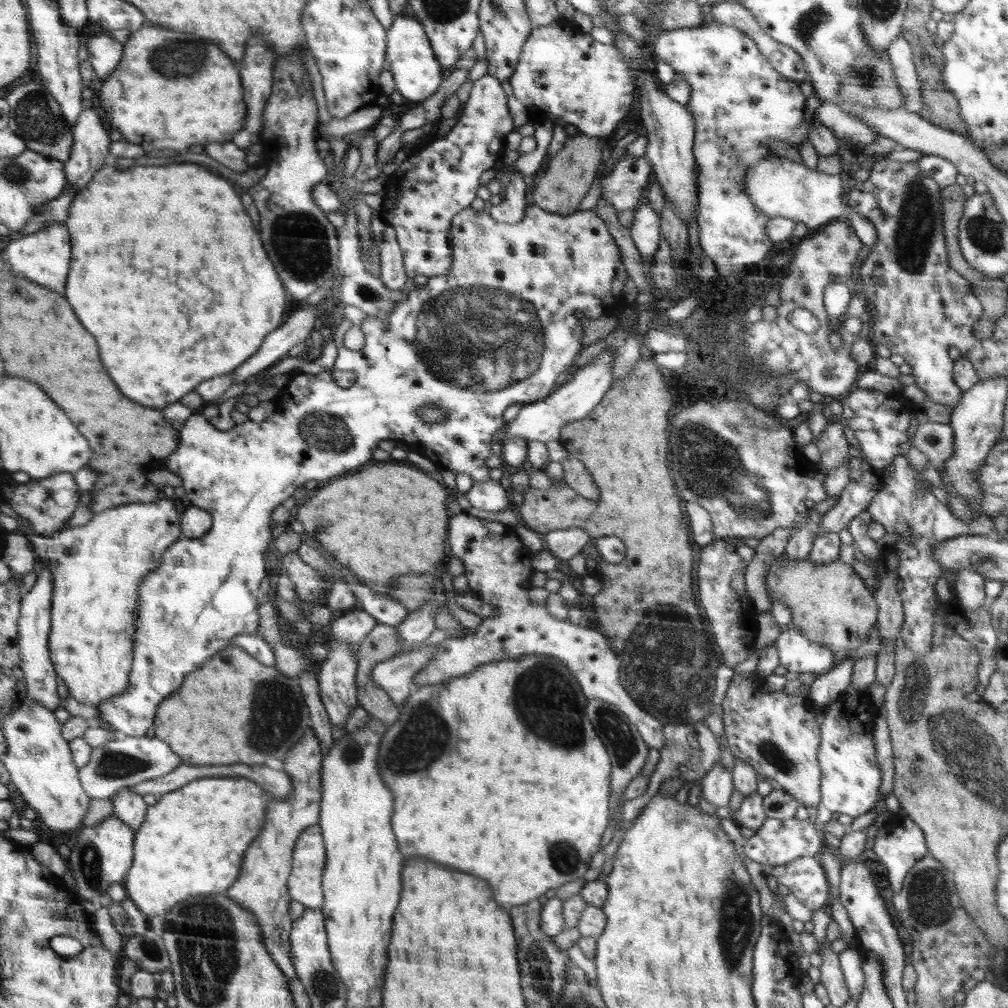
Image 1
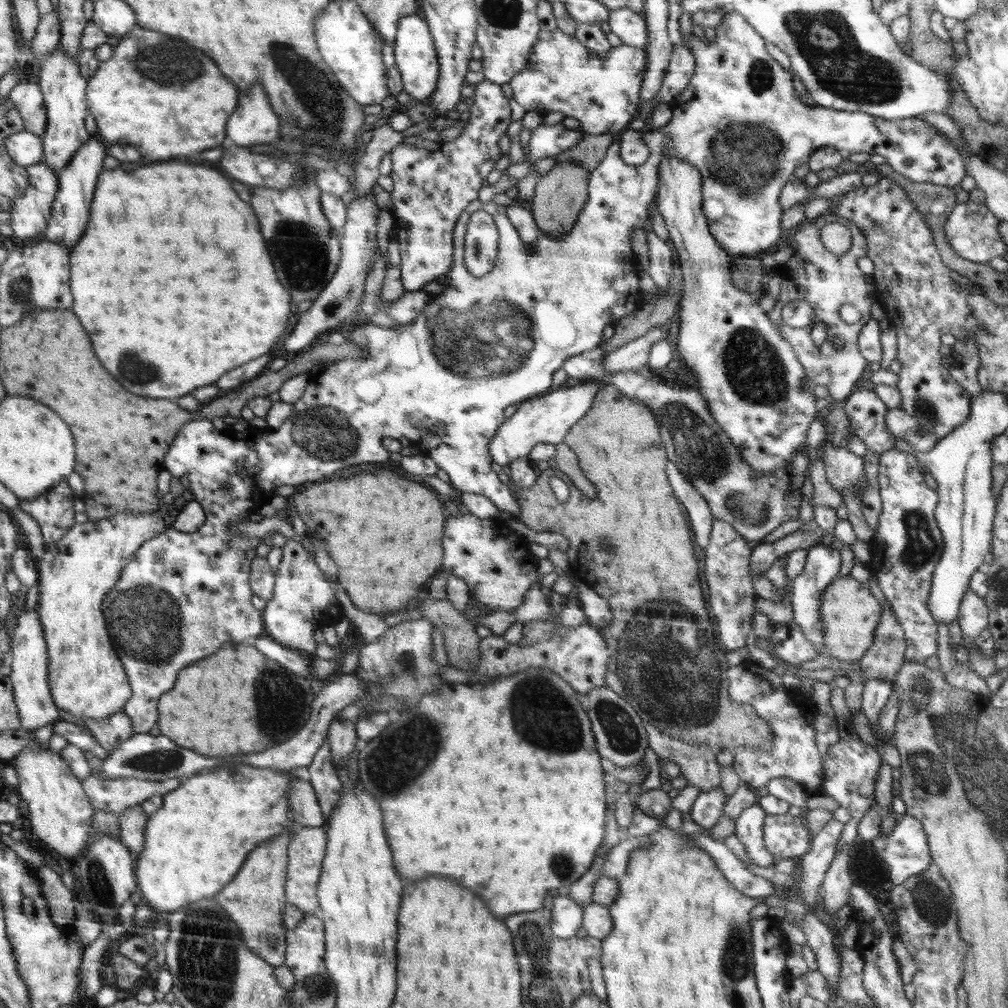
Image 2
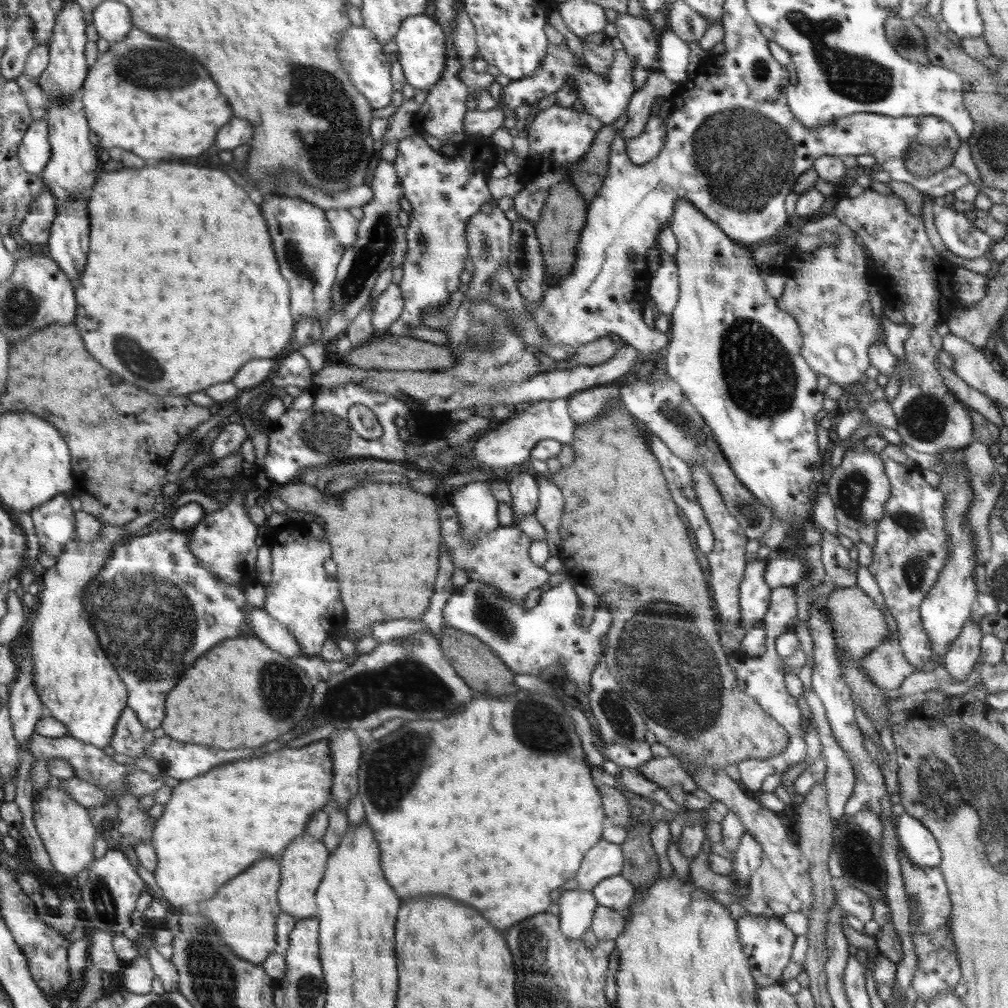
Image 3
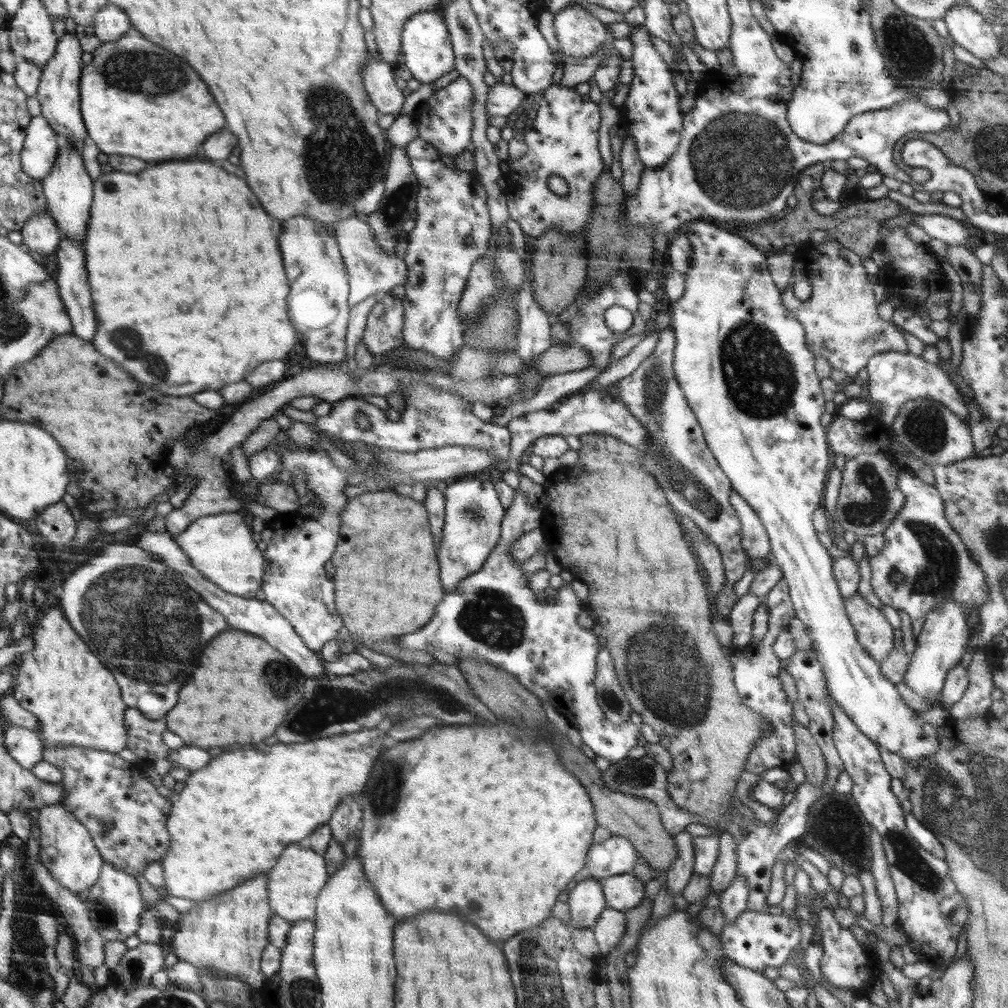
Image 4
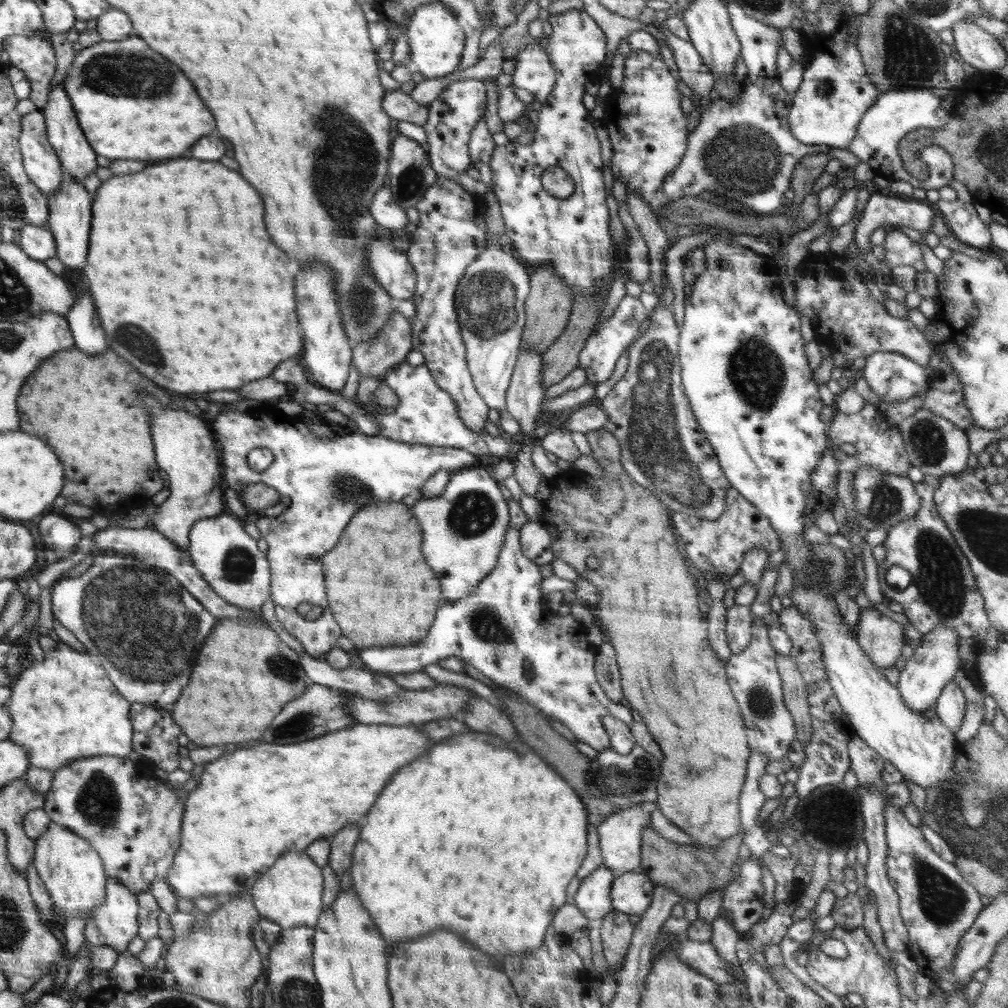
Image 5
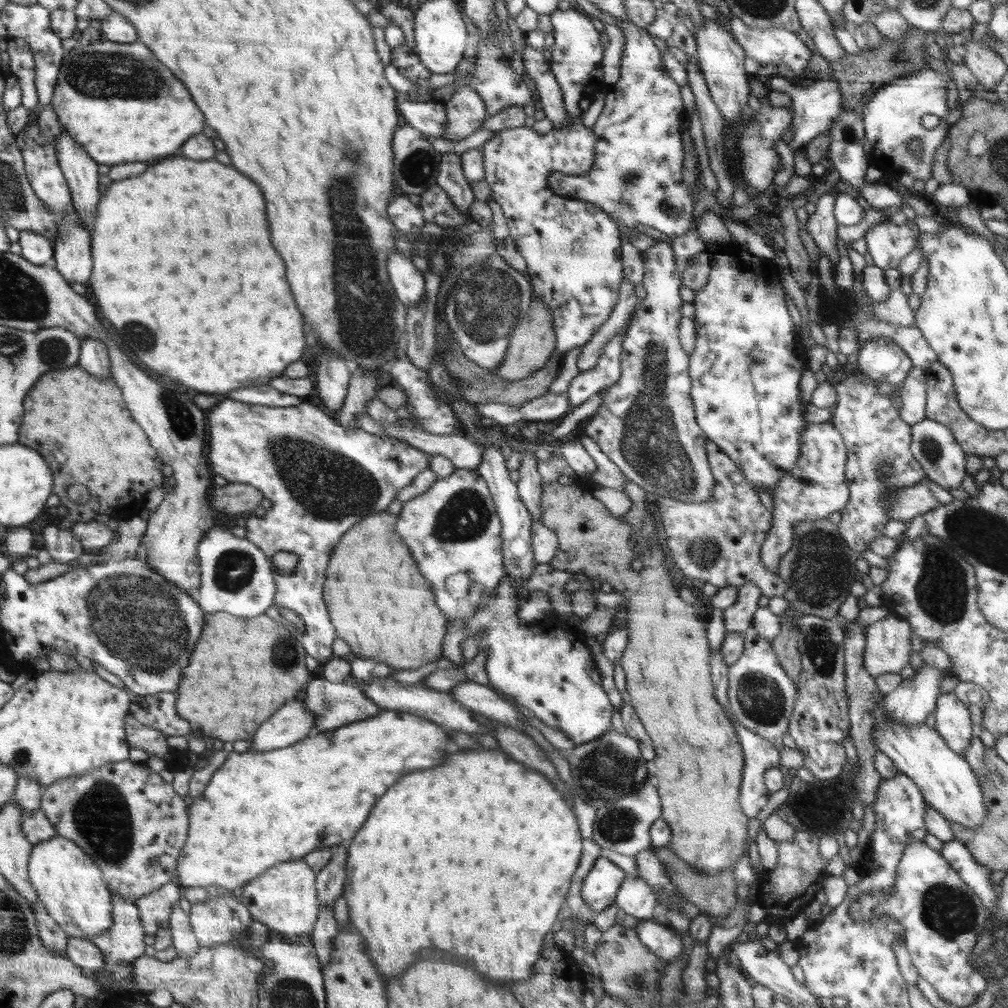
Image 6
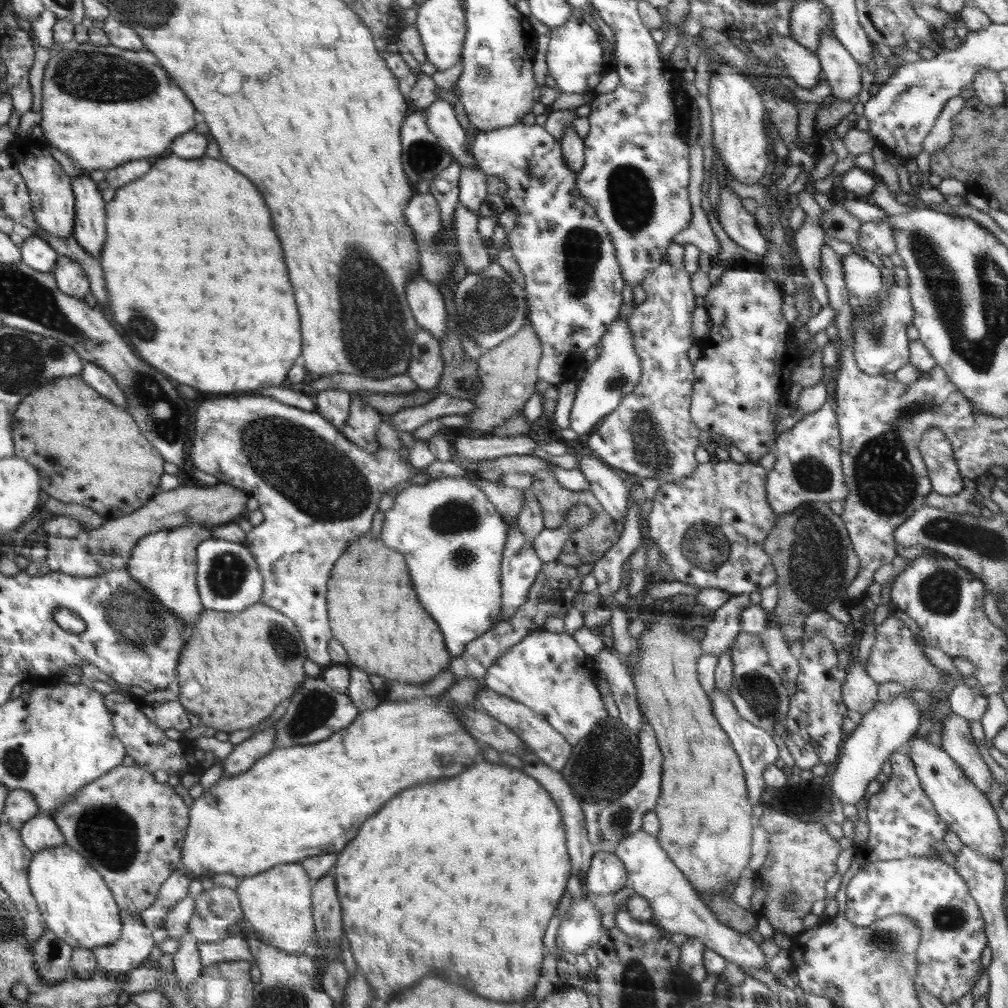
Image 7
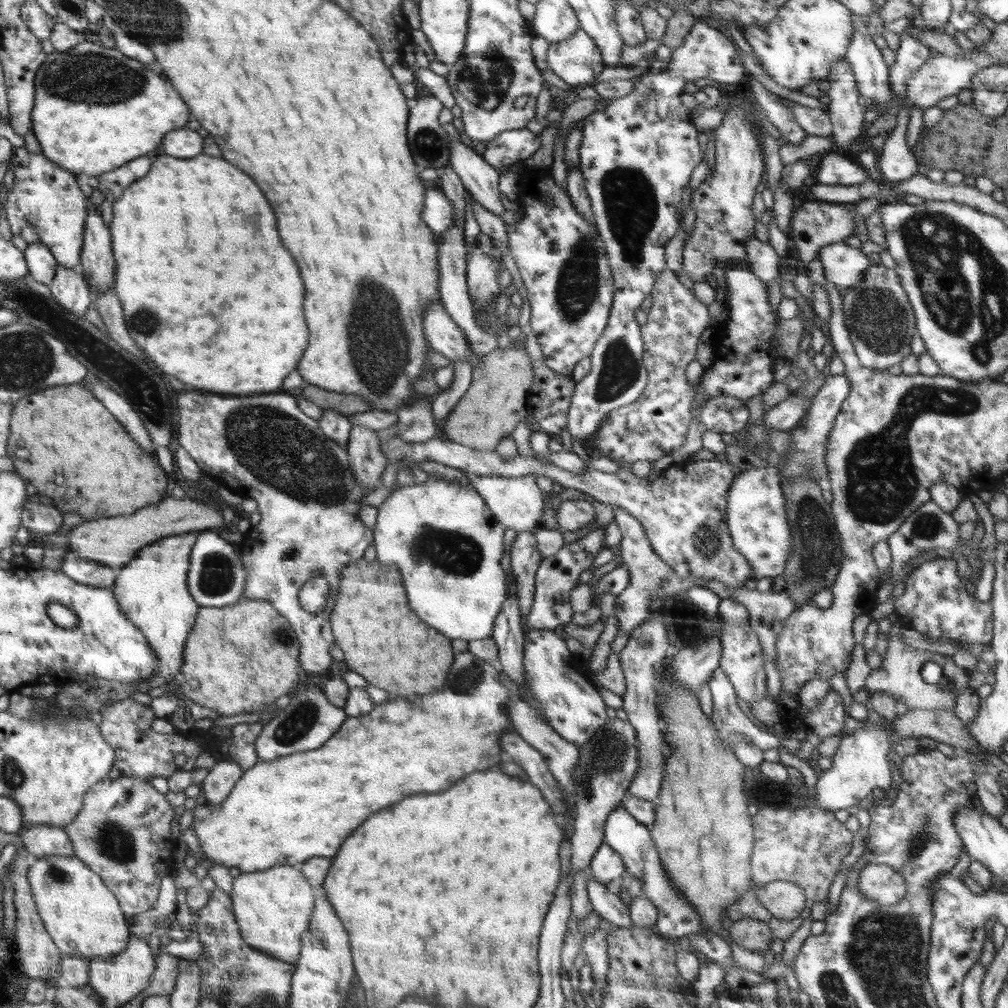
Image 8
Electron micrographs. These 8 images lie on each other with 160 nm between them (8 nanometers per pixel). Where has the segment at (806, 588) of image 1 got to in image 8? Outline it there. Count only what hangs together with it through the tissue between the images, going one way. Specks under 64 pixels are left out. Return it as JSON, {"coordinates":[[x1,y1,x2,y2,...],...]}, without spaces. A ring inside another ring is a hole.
{"coordinates":[[897,622,892,623,890,634,888,634,888,650,886,655,882,659,882,666,878,669,874,669,866,679,865,686,872,692,874,690,883,690,888,694,891,694,897,701,902,700,906,705,908,711,914,709,926,709,926,710,955,710,955,700,957,696,970,684,970,675,958,667,952,656,943,655,937,652,922,651,911,648,904,644,901,639,901,635,904,633,904,628],[926,662,936,662,942,666,944,670,944,676,948,680,954,682,952,691,943,691,936,685,926,684,922,678,920,678,920,668,926,664]]}

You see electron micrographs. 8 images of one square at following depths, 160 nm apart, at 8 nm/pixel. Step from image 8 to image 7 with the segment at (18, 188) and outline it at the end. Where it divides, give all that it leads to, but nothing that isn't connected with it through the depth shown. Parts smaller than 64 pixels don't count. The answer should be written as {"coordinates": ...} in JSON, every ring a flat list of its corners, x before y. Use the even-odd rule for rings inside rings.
{"coordinates":[[42,145,42,150,28,150,26,156,17,160,17,168,27,183,28,194,31,196,31,211,35,215,37,228,56,238,68,238,74,235,74,204,77,204,73,186,70,186,70,176,60,168,60,164,52,158,48,145]]}

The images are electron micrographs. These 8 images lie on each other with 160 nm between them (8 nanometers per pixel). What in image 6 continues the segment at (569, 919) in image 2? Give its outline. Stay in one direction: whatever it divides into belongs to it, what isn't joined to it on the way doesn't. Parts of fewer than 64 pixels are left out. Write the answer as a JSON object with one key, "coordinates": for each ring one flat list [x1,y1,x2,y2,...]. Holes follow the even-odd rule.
{"coordinates":[[606,857,598,858,584,879,582,900,588,908,592,908,594,914,606,910,615,903,618,889,627,876,620,866,616,866]]}

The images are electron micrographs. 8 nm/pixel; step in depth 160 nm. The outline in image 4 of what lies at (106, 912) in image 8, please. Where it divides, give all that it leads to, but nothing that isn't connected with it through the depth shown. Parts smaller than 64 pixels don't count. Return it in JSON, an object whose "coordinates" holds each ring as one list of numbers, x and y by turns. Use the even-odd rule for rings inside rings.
{"coordinates":[[60,802,40,808,37,811,37,823,40,829,39,856,54,881,76,894,95,886,103,869,102,858,88,829]]}

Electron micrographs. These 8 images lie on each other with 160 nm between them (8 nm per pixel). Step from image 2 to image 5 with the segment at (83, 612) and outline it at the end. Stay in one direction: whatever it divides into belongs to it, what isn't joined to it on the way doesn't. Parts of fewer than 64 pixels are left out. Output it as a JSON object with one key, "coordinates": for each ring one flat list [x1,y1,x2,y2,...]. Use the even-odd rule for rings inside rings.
{"coordinates":[[63,642,57,643,54,650,44,652,44,659,39,662,30,656,26,660,22,660,22,671,15,677,10,684,11,687,11,698,10,698,10,718,11,718,11,729,8,739,13,740,16,744,25,748,30,766,37,766,38,768,47,768,55,773,62,766,67,766,71,762,75,762,79,758,88,758,89,756,120,756,127,757,130,752,134,749,134,726,131,724,131,702,128,702,112,684,110,677,107,675,106,669,103,665,93,657,92,655,84,655,84,653,77,652,72,647,64,644]]}

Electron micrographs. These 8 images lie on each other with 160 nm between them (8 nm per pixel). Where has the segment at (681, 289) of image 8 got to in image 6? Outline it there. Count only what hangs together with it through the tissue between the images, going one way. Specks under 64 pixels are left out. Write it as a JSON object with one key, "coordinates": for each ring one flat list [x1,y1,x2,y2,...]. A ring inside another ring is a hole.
{"coordinates":[[656,240,654,246,642,253,642,258,644,277,641,284,647,294,640,300,622,341,621,376,615,385,606,390,603,403,592,418,583,424,585,436,590,437,624,476,643,488,648,496,664,496,686,504,704,504,712,496,715,480,706,457,708,438,696,423,690,396,689,355,679,341,680,321,684,318,680,307,685,303,680,297,681,273,676,268,671,244,665,241]]}

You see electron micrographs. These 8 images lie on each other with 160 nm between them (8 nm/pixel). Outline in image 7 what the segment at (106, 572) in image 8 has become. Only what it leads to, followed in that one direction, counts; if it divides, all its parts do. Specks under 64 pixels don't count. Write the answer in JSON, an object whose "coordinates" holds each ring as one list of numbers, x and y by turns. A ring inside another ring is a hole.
{"coordinates":[[60,536,48,537,48,554,45,560,52,571,72,576,98,576,102,566,88,552,79,539]]}

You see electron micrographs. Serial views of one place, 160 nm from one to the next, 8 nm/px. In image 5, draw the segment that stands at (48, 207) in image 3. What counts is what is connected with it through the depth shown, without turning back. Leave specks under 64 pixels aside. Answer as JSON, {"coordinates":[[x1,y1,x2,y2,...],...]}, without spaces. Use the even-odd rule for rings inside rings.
{"coordinates":[[33,224,20,229,19,247,28,256,35,257,39,261,52,258,58,250,54,233,47,226,34,226]]}

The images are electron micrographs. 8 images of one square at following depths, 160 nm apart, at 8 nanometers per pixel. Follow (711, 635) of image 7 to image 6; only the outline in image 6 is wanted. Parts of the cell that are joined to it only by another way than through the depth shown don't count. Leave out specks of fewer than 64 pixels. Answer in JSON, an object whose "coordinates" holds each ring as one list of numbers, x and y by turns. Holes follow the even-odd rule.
{"coordinates":[[751,582,739,588,735,603,723,610,725,632,744,633,751,626,753,614,759,607,760,596,760,589]]}

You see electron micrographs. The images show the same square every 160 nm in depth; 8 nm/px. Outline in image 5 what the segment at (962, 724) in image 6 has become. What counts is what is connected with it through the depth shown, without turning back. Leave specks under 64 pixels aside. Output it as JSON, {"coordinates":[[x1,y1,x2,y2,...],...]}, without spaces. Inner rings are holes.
{"coordinates":[[951,680,942,689,933,708,937,714,936,717,950,729,950,732,955,734,962,724,966,707,967,701,964,693,954,680]]}

